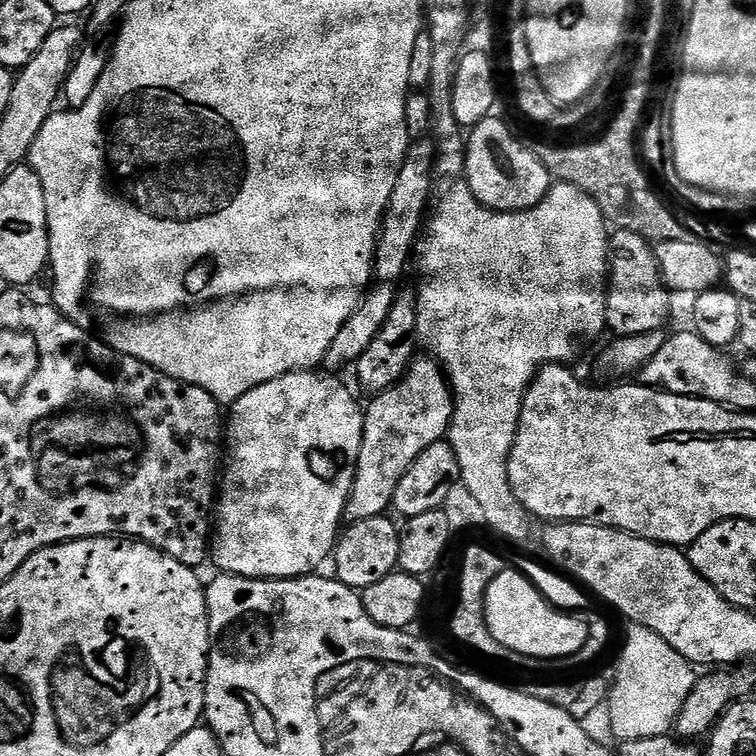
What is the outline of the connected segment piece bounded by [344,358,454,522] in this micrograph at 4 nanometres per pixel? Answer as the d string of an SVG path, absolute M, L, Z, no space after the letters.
M413 359L404 376L392 388L375 393L372 405L364 414L362 450L358 450L356 477L350 490L344 520L365 520L385 515L392 508L394 490L402 482L402 474L410 470L412 460L426 450L426 446L441 443L452 424L454 397L448 378L435 359Z

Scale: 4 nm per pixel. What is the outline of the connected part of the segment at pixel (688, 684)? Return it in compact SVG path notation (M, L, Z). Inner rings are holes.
M642 627L633 638L632 647L619 649L618 656L616 677L611 677L606 701L606 713L617 741L669 735L676 723L676 715L682 710L690 690L694 690L697 669L682 658L674 646Z

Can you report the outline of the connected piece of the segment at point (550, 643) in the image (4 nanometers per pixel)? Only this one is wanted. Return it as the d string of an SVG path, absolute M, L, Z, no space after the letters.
M503 572L494 578L494 582L490 582L484 603L484 617L490 634L494 634L502 646L522 658L561 660L564 656L572 656L582 650L580 640L584 640L584 628L580 628L576 620L564 620L564 616L548 612L540 596L528 588L528 580L522 576L508 576Z

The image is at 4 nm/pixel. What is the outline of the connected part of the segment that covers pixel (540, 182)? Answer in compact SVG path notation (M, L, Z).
M495 115L488 116L482 122L478 122L471 128L466 136L466 166L464 167L463 179L468 188L478 198L478 202L487 208L493 208L496 212L521 212L530 210L546 198L546 194L553 186L553 179L542 166L539 158L532 153L531 147L523 144L502 121L496 120Z

